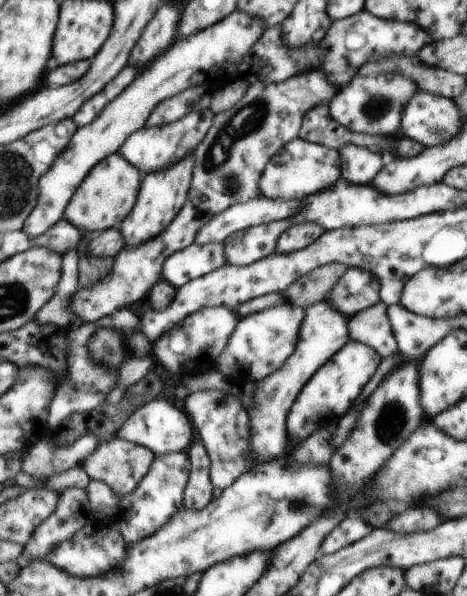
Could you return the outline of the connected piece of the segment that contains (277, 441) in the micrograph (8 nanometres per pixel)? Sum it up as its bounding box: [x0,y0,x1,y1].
[245,301,349,465]

